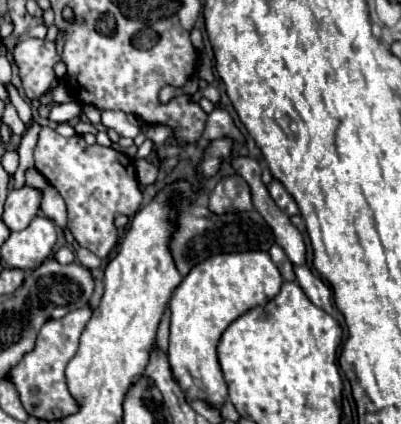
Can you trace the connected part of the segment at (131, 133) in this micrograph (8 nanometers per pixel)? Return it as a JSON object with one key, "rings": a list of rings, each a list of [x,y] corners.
{"rings":[[[105,110],[103,114],[101,114],[101,122],[103,122],[103,126],[107,126],[107,128],[113,128],[119,136],[127,136],[127,138],[135,138],[141,130],[139,130],[139,126],[135,126],[135,124],[131,124],[129,120],[127,120],[127,114],[125,112],[111,112],[111,110]]]}

